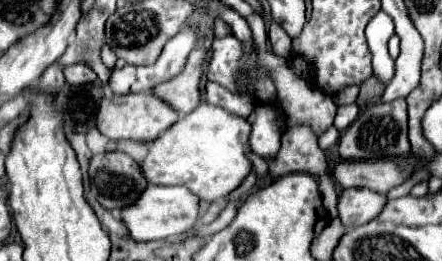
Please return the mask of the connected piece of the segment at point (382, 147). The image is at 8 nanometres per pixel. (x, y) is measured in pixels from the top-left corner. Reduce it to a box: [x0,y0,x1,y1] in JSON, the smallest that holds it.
[339,99,411,159]

